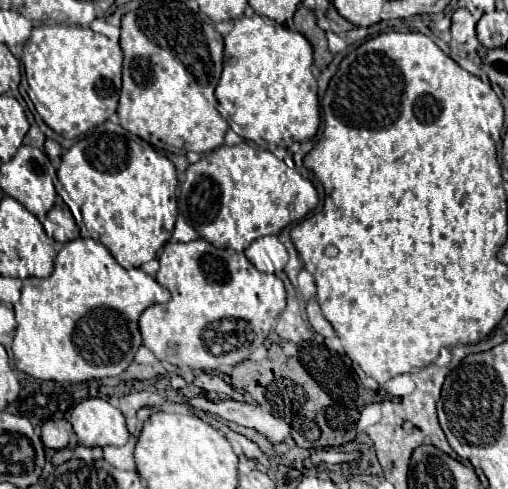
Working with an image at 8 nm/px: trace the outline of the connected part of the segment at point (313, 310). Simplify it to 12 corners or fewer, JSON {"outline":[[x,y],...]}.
{"outline":[[315,299],[307,303],[311,327],[323,337],[333,337],[331,323],[321,315]]}

